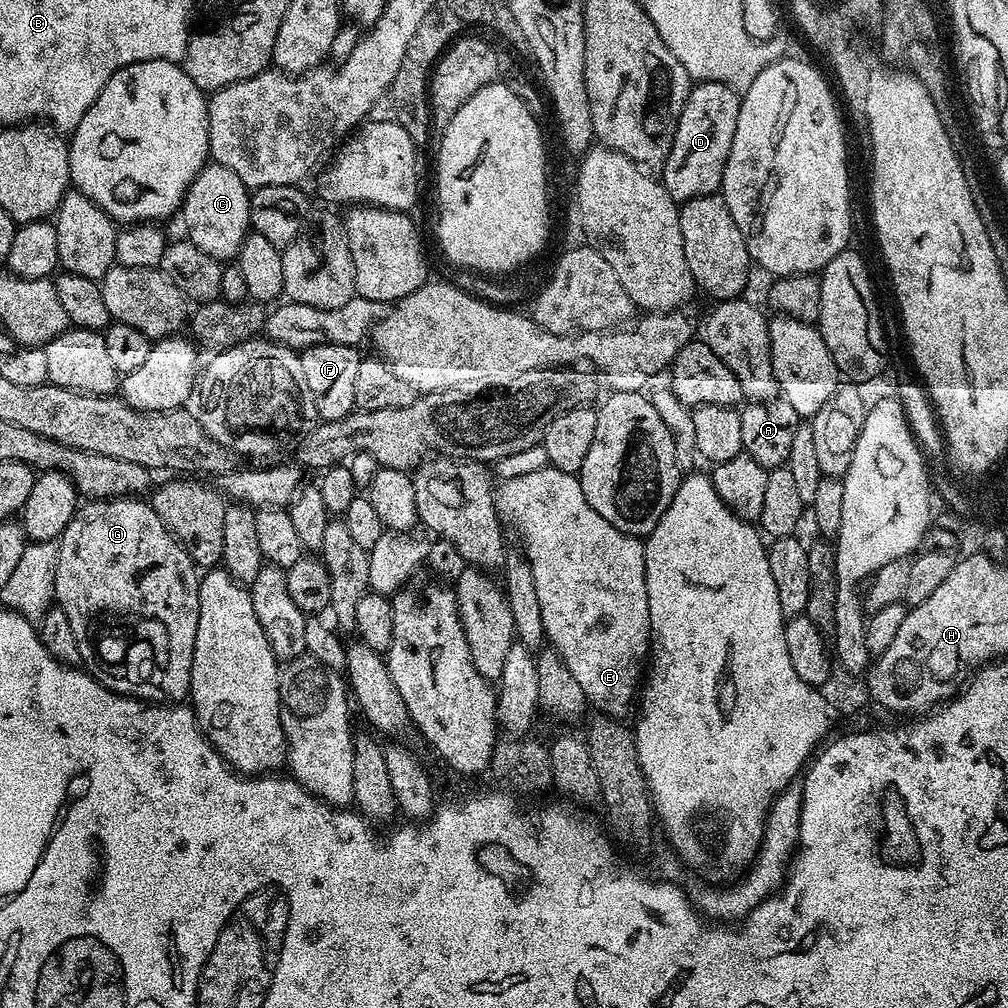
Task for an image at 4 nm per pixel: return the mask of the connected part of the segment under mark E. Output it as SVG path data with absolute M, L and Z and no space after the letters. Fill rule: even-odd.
M545 466L533 472L521 472L514 478L503 481L496 488L496 512L505 525L513 524L520 531L520 540L524 543L523 555L530 562L530 574L534 574L534 591L538 594L538 606L542 610L542 626L547 643L556 649L562 662L566 662L566 670L574 674L578 686L582 686L582 694L589 705L592 704L597 713L606 716L623 717L623 712L632 704L632 695L637 695L642 684L642 673L650 656L650 606L646 598L646 566L644 565L644 546L641 537L631 536L606 522L590 502L586 502L586 494L582 494L579 475L563 472L551 466Z

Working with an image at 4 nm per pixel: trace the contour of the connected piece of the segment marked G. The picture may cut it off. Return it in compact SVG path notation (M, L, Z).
M117 496L106 500L94 500L77 507L75 516L66 526L66 530L58 537L58 570L54 578L56 587L55 603L66 610L66 618L70 618L70 626L74 630L74 638L78 638L78 650L83 667L89 676L94 677L102 686L106 686L118 696L135 696L145 702L164 702L176 706L189 699L192 691L192 663L194 662L194 638L198 634L198 590L200 576L190 554L177 542L171 530L164 525L162 518L153 510L151 503L144 498Z

